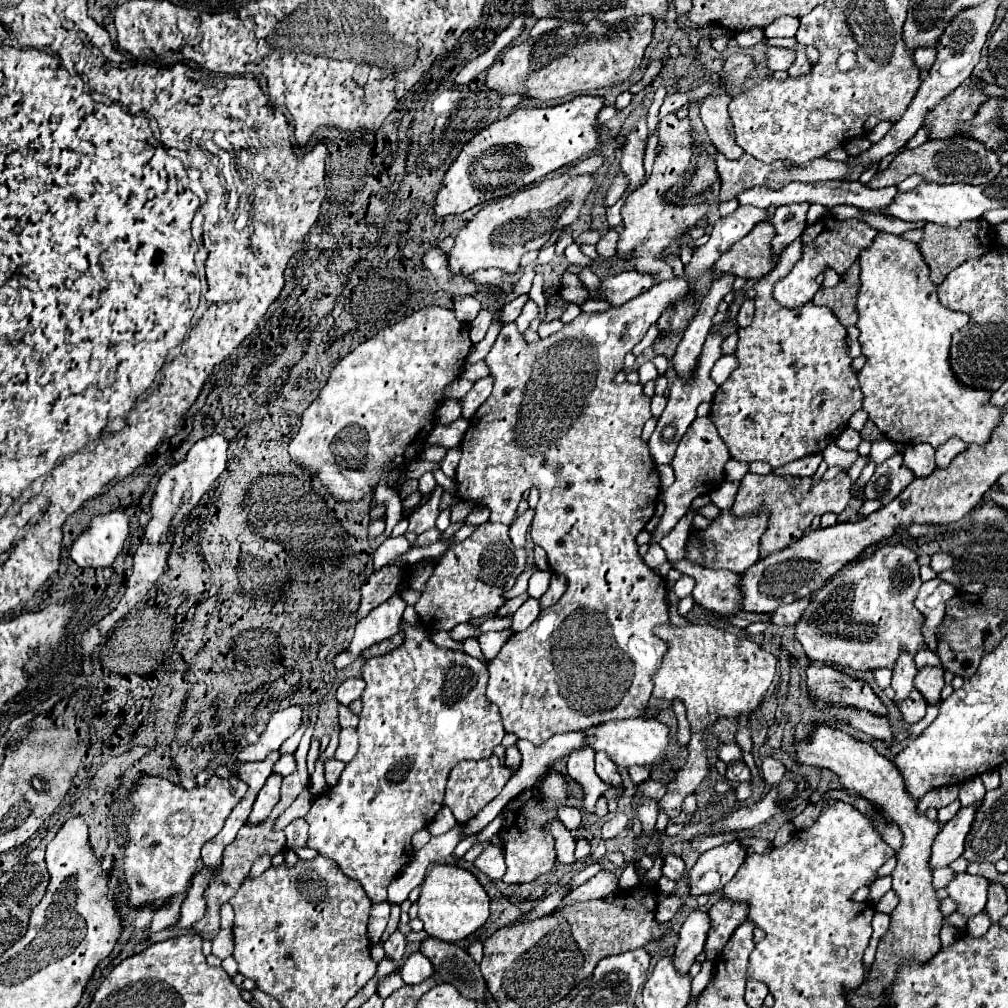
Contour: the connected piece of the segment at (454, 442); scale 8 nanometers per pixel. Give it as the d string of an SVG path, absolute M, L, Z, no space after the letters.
M458 418L450 424L438 424L438 426L434 426L434 432L430 432L428 444L442 446L446 450L460 446L466 428L468 428L468 420L464 420L464 418Z

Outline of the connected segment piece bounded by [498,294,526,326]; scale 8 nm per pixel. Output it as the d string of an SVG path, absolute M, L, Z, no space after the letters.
M524 294L524 296L518 296L518 298L516 298L514 302L510 302L510 304L504 304L502 310L500 310L500 314L498 314L498 322L500 322L502 326L508 324L508 322L514 322L524 304L526 304L526 294Z

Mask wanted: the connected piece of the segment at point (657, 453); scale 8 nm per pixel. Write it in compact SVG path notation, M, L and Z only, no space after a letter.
M710 332L706 336L706 344L702 346L702 356L698 358L698 368L694 368L692 372L692 378L684 380L680 376L676 376L676 380L672 382L670 386L670 392L668 392L668 404L666 404L666 410L662 412L662 416L658 418L658 424L656 424L656 430L652 432L648 444L650 444L650 456L656 464L670 464L672 458L674 458L674 452L678 448L678 442L682 440L684 432L688 430L688 426L692 424L692 420L696 418L696 408L698 404L702 402L712 402L714 398L714 392L718 390L718 386L714 384L714 380L710 378L710 370L714 366L714 362L722 356L722 348L720 344L724 342L726 334L724 332Z

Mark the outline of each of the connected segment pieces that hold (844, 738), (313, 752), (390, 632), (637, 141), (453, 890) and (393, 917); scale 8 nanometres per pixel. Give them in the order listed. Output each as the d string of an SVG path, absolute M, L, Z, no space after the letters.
M818 726L810 740L794 742L794 746L800 764L824 766L832 770L840 778L842 788L852 790L860 798L868 800L872 806L886 814L886 820L890 820L902 830L902 848L896 852L896 868L890 874L892 890L896 892L900 902L890 914L888 932L880 938L876 958L866 978L866 988L886 990L892 984L902 958L914 956L916 960L930 960L940 950L938 932L942 928L944 916L940 912L940 898L936 896L936 890L932 886L932 868L928 864L930 848L936 834L940 832L940 824L928 820L924 814L918 814L916 802L912 800L910 792L906 792L898 768L888 758L880 756L870 744L852 738L850 734L844 734L838 728Z
M312 737L310 749L307 755L307 769L308 773L311 775L315 769L315 763L320 754L320 743L316 737Z
M394 594L378 608L374 608L364 620L356 624L354 640L346 652L340 652L334 658L334 668L344 670L348 664L352 664L356 658L362 656L364 648L382 642L386 638L392 638L400 630L402 612L404 612L404 600L398 594Z
M642 116L632 126L632 130L630 130L628 138L626 138L624 150L622 150L622 158L620 158L620 168L630 178L630 186L626 188L626 194L634 192L644 182L642 158L644 158L646 140L648 140L648 124L646 124L646 116Z
M432 866L428 876L422 882L418 918L424 922L424 930L444 942L460 942L482 928L488 920L488 894L480 882L458 866Z
M392 906L392 914L390 914L386 930L384 931L384 934L381 937L381 940L383 942L385 942L388 937L397 929L398 918L400 918L400 906Z

